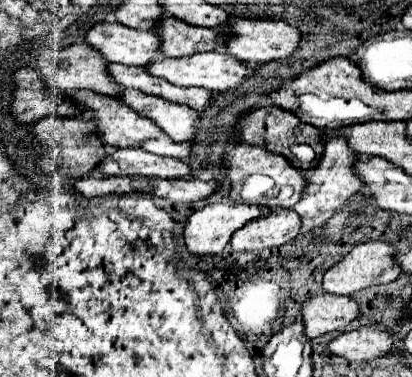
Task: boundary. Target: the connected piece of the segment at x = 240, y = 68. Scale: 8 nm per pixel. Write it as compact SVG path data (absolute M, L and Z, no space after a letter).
M203 52L203 54L195 54L191 58L163 58L163 60L153 62L147 68L147 72L155 74L159 78L167 78L175 86L203 86L213 92L237 90L247 78L253 76L253 68L249 68L245 62L241 62L235 56L229 56L225 52Z

